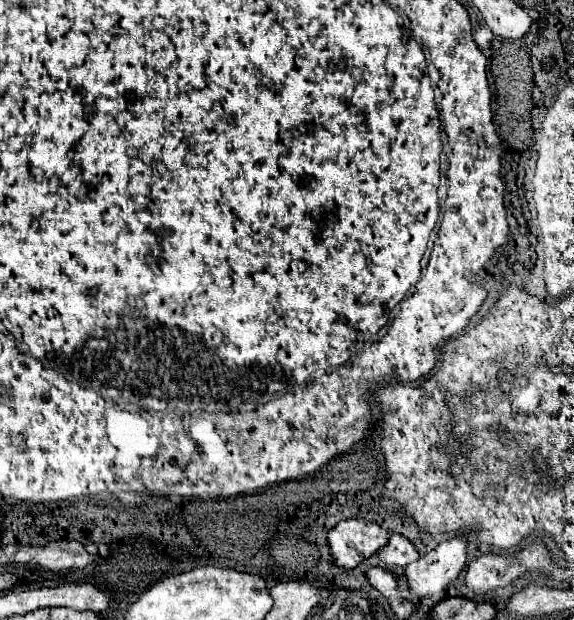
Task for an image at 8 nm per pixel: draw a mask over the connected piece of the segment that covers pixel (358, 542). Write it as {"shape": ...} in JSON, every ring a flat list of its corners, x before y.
{"shape":[[362,519,340,521,328,533,330,557,340,569,354,569,360,561,374,555,384,541,388,541,388,531,382,531,376,523,364,523]]}

